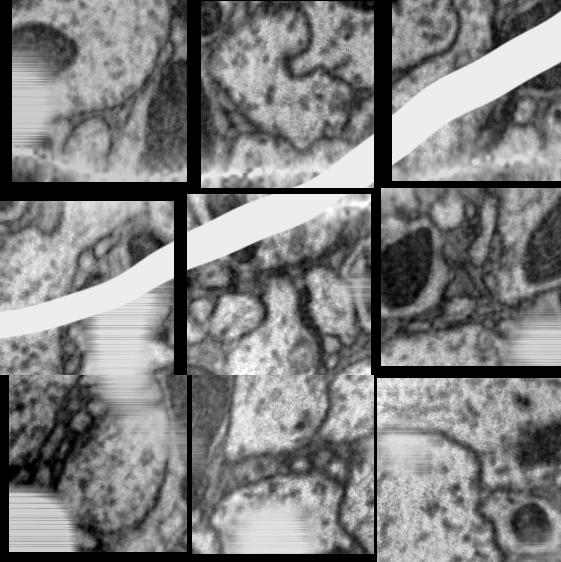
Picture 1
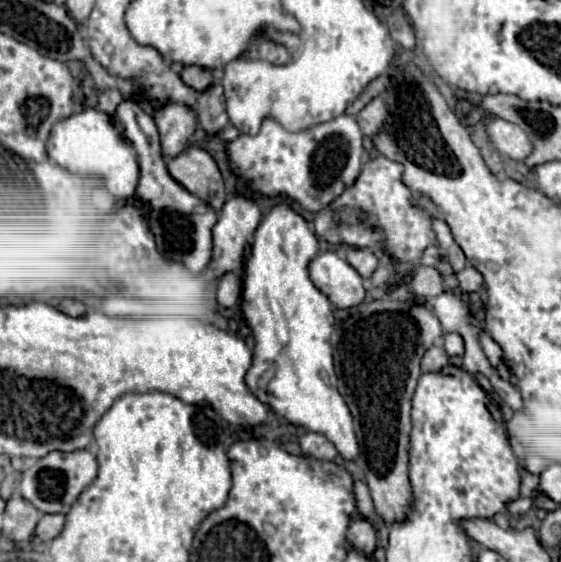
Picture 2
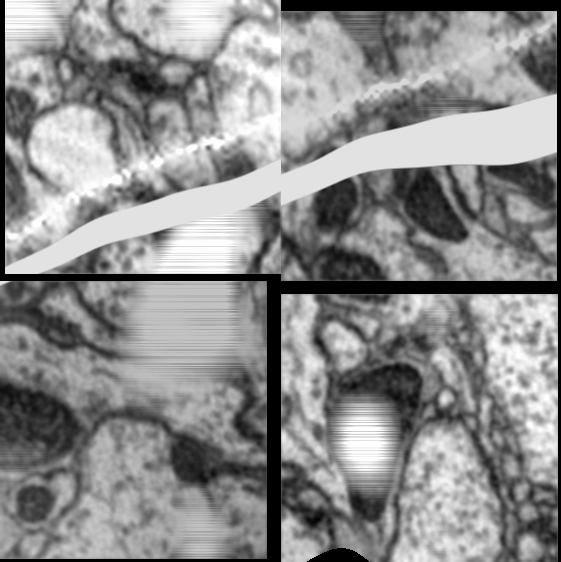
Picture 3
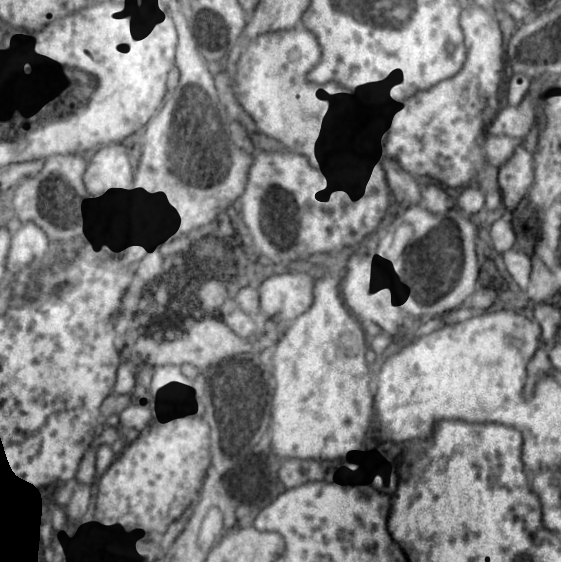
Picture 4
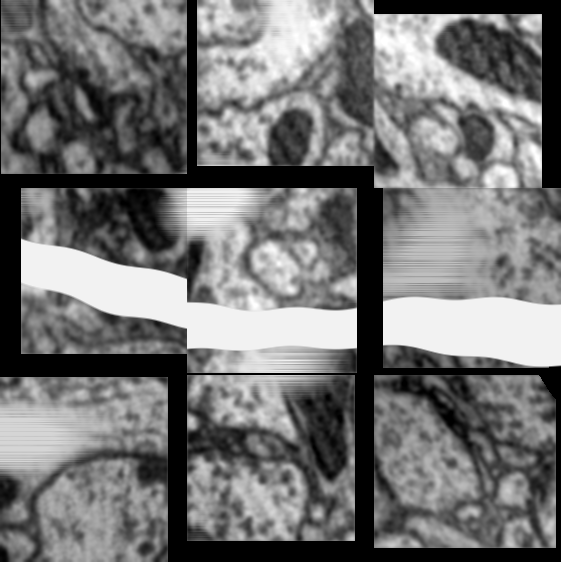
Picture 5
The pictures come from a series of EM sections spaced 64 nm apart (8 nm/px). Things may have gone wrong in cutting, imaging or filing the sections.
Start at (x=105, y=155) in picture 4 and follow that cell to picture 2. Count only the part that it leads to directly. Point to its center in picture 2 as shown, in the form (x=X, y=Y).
(x=508, y=138)

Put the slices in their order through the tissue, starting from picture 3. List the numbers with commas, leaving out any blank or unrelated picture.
3, 2, 5, 1, 4

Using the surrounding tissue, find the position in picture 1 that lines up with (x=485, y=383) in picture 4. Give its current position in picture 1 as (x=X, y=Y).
(x=443, y=399)

